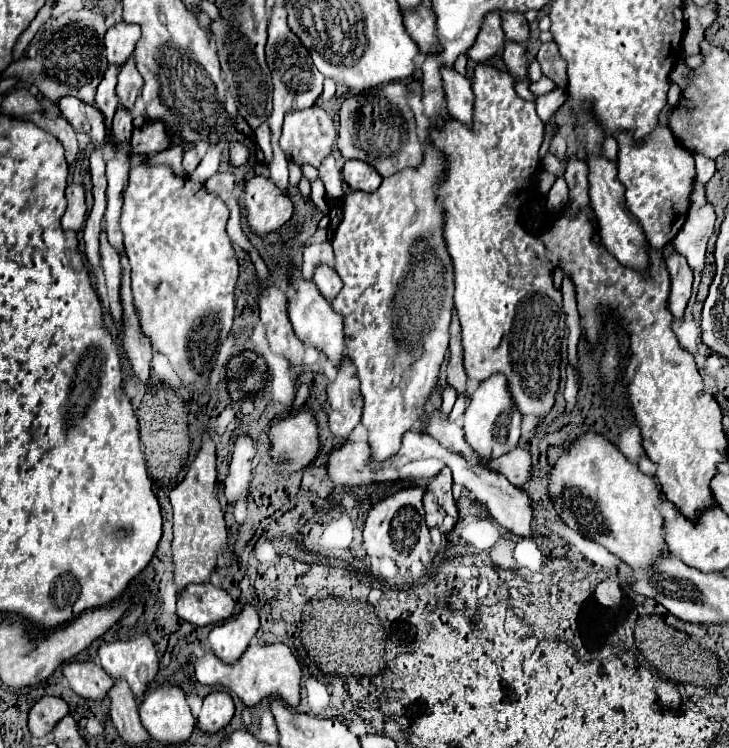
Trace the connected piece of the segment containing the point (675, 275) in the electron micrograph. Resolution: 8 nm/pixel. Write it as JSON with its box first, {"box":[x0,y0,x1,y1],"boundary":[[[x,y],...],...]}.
{"box":[666,252,694,320],"boundary":[[[672,252],[666,256],[666,266],[672,278],[672,292],[670,292],[670,312],[674,314],[676,320],[682,320],[684,308],[688,304],[688,298],[692,294],[692,282],[694,274],[692,268],[688,266],[686,258],[678,252]]]}

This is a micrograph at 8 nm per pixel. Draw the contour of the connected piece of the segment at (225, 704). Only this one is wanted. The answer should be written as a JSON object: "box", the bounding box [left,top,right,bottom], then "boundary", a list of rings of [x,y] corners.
{"box":[198,690,234,732],"boundary":[[[216,690],[204,698],[204,706],[198,716],[198,724],[204,732],[222,730],[234,716],[234,700],[228,692]]]}

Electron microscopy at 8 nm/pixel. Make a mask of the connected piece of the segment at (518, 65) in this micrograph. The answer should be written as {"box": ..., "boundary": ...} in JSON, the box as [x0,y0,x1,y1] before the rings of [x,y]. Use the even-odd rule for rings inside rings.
{"box":[504,42,528,80],"boundary":[[[506,42],[506,50],[504,50],[504,62],[508,66],[508,72],[512,76],[516,76],[518,80],[526,80],[526,68],[528,68],[528,60],[526,60],[526,46],[518,44],[518,42]]]}

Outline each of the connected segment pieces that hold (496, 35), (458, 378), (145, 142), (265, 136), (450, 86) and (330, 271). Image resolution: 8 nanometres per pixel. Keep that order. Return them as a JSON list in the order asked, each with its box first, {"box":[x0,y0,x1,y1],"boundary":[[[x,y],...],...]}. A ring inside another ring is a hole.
[{"box":[468,12,506,62],"boundary":[[[490,12],[484,16],[482,28],[476,36],[474,46],[468,50],[468,56],[474,62],[486,62],[504,46],[504,42],[506,38],[500,26],[500,12]]]},{"box":[448,310,466,394],"boundary":[[[456,310],[452,312],[450,322],[450,348],[448,348],[448,384],[460,394],[466,390],[466,372],[462,366],[462,346],[460,346],[460,322]]]},{"box":[132,122,170,156],"boundary":[[[146,122],[132,132],[132,154],[152,156],[170,146],[170,136],[162,122]]]},{"box":[254,122,272,162],"boundary":[[[264,122],[262,126],[258,126],[258,128],[254,130],[254,136],[256,136],[258,146],[260,146],[262,152],[264,152],[266,162],[270,162],[270,160],[272,160],[272,148],[270,148],[270,128],[268,128],[268,122]]]},{"box":[440,68,474,124],"boundary":[[[440,68],[442,82],[444,82],[444,94],[446,94],[446,106],[448,112],[460,122],[470,124],[472,120],[472,104],[474,104],[474,92],[470,86],[470,80],[458,74],[454,68]]]},{"box":[312,264,342,300],"boundary":[[[318,264],[318,270],[314,272],[312,280],[316,282],[318,290],[322,292],[322,296],[326,300],[334,300],[334,296],[340,292],[342,288],[342,280],[340,276],[334,272],[334,268],[326,266],[326,264]]]}]

